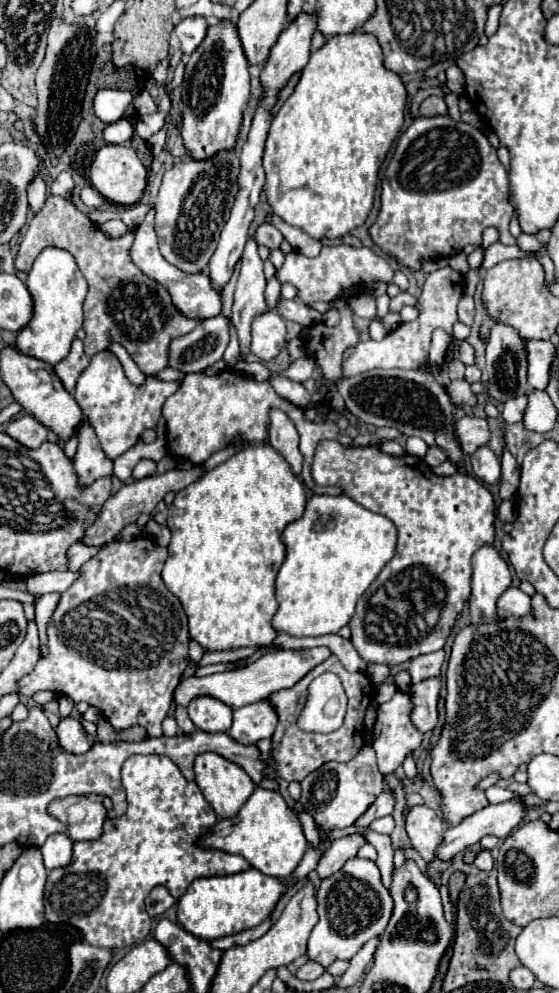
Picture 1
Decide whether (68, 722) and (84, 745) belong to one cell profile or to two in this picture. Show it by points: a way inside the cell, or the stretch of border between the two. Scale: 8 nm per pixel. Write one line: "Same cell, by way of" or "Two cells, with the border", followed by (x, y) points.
Same cell, by way of (76, 734)

